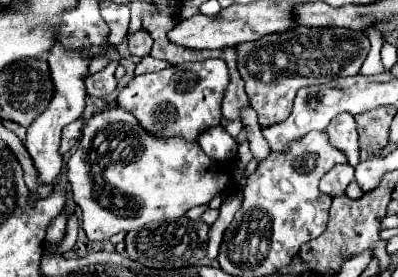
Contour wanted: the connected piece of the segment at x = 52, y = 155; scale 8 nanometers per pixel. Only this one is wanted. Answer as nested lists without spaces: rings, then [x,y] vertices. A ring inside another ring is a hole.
[[[51,49],[47,61],[49,61],[53,83],[55,83],[55,95],[53,95],[47,111],[41,117],[37,117],[31,123],[31,127],[27,129],[27,141],[25,141],[25,147],[29,143],[29,155],[37,169],[39,185],[53,185],[57,175],[63,169],[63,157],[59,153],[61,129],[67,123],[71,123],[83,115],[85,95],[87,95],[85,85],[83,85],[83,75],[87,73],[87,67],[89,67],[89,61],[79,61],[79,57],[75,57],[75,53],[63,53],[63,49]]]

